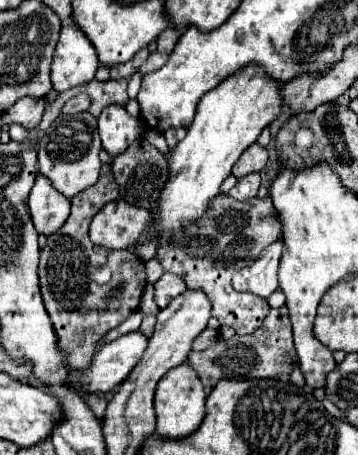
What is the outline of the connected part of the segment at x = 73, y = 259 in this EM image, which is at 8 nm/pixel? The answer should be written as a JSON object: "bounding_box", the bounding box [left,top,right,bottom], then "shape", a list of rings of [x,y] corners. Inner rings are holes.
{"bounding_box":[38,168,146,372],"shape":[[[108,168],[108,174],[102,172],[102,176],[98,178],[98,182],[94,186],[90,186],[88,190],[76,194],[76,198],[72,198],[72,212],[68,216],[68,220],[64,222],[64,226],[50,234],[48,236],[48,242],[46,246],[42,248],[40,252],[40,268],[38,268],[38,276],[40,276],[40,290],[42,290],[42,300],[44,300],[44,306],[46,306],[46,312],[50,314],[52,318],[52,324],[56,328],[56,334],[60,338],[60,344],[64,344],[64,352],[68,354],[68,362],[72,368],[76,368],[78,372],[84,372],[90,362],[92,362],[92,350],[96,346],[96,342],[112,328],[116,328],[118,324],[122,324],[130,312],[134,312],[140,304],[140,296],[144,292],[144,286],[146,286],[146,272],[144,272],[144,264],[142,262],[136,262],[134,254],[132,252],[114,252],[114,250],[106,250],[106,248],[100,248],[96,244],[90,242],[88,238],[88,226],[94,218],[94,214],[110,200],[116,200],[118,198],[118,184]],[[108,266],[112,270],[112,280],[106,282],[106,284],[100,284],[96,282],[96,272],[100,268]],[[116,284],[122,284],[122,294],[116,298],[116,300],[104,300],[108,296],[108,292],[116,286]]]}

